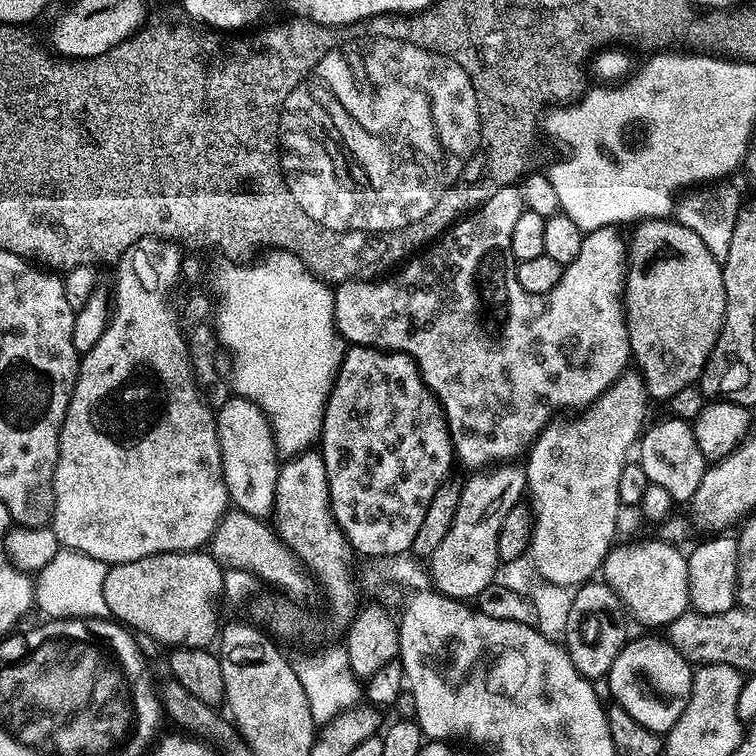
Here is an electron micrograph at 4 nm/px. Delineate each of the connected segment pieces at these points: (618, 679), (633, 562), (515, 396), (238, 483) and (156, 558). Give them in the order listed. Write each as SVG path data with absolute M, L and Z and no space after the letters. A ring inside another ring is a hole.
M648 634L652 636L640 636L629 639L624 648L618 654L618 658L614 658L614 666L610 666L606 677L608 688L612 691L611 699L615 703L621 704L626 710L626 714L630 714L630 718L634 718L634 722L642 722L642 726L646 726L650 730L667 734L684 710L686 710L687 700L691 697L692 675L694 673L693 665L689 664L686 658L682 658L682 654L678 654L678 650L673 644L669 644L667 639L658 637L656 634Z
M657 539L644 540L641 544L630 542L622 548L613 547L602 565L603 579L616 591L627 615L640 624L649 624L652 630L673 624L690 608L687 555L683 551L680 553L675 543Z
M513 186L510 188L503 188L502 190L498 190L498 194L494 194L494 198L486 198L486 202L482 202L479 208L472 209L471 212L467 213L463 218L456 221L455 224L452 225L451 228L448 229L447 232L443 233L439 238L432 241L431 244L427 245L419 254L413 255L411 259L407 261L399 269L401 270L397 276L392 276L389 280L380 280L384 278L365 278L362 280L345 280L343 282L337 283L334 288L334 295L332 301L334 302L334 318L336 319L336 330L340 333L341 337L349 345L352 346L363 346L366 348L378 348L381 350L387 350L389 352L405 352L406 355L410 359L413 360L416 364L416 368L420 372L421 378L424 379L424 385L426 385L429 391L432 392L433 396L436 397L444 416L446 417L446 421L448 423L448 435L452 437L452 446L454 449L454 456L457 461L460 460L464 464L469 464L472 467L472 470L484 470L487 464L496 464L499 465L501 462L512 462L512 459L515 458L516 455L523 453L525 449L531 445L532 441L536 439L537 436L540 435L541 432L544 431L545 428L548 427L550 421L553 419L552 416L555 412L564 412L567 408L576 408L575 410L583 410L588 407L588 405L592 404L596 399L602 395L603 392L606 391L607 388L611 388L612 384L615 380L619 380L621 376L625 375L626 369L624 368L627 364L630 364L630 353L628 350L628 328L624 325L624 312L622 309L622 302L621 302L621 294L622 294L622 283L623 279L626 275L626 242L624 238L620 238L619 234L616 232L617 229L615 227L609 226L606 228L599 228L598 230L594 230L592 232L592 264L570 264L565 267L565 272L568 273L568 276L565 276L564 273L562 274L562 278L558 282L558 286L554 286L554 290L549 292L546 297L546 303L548 303L548 308L544 308L540 312L540 316L536 316L533 318L532 321L529 322L525 328L516 328L513 330L512 333L509 334L505 340L500 340L500 335L504 332L504 327L508 324L508 284L510 288L510 280L504 277L504 268L500 265L500 259L503 256L506 256L506 250L510 246L510 234L514 230L514 222L516 221L516 217L520 215L521 212L525 211L526 204L524 204L524 196L522 193L519 192L519 187Z
M232 394L229 401L216 412L216 433L224 463L224 480L228 483L229 501L239 511L251 516L271 517L276 506L278 453L267 414L253 400Z
M197 550L194 552L163 552L162 554L154 554L146 558L138 558L134 562L122 562L109 567L106 574L106 582L102 586L102 594L106 598L106 606L108 607L108 616L113 621L119 622L123 627L138 634L141 632L144 636L149 636L152 640L157 640L160 644L168 644L172 648L208 648L209 645L217 639L218 636L218 621L220 616L220 600L224 596L223 576L225 569L218 563L216 559L207 551Z

